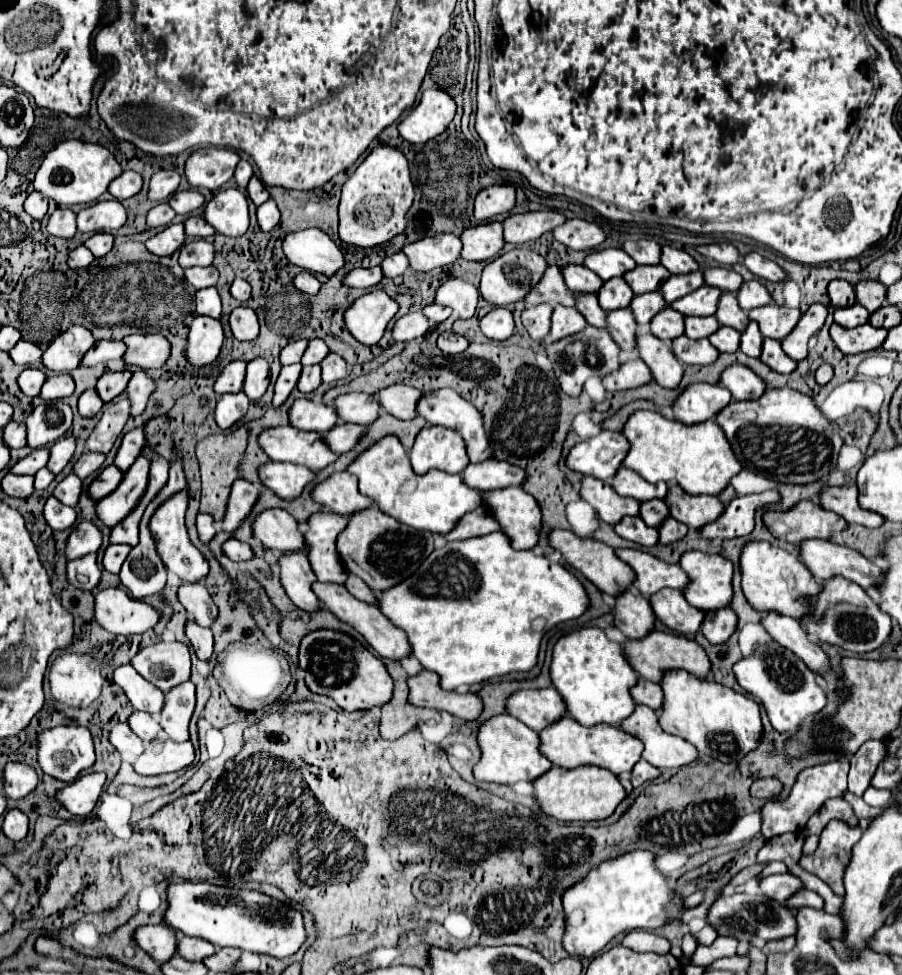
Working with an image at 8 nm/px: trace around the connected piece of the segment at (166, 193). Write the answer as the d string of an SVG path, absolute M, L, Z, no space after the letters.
M162 169L152 175L150 185L148 185L148 199L150 201L166 201L180 183L180 175L172 169Z

